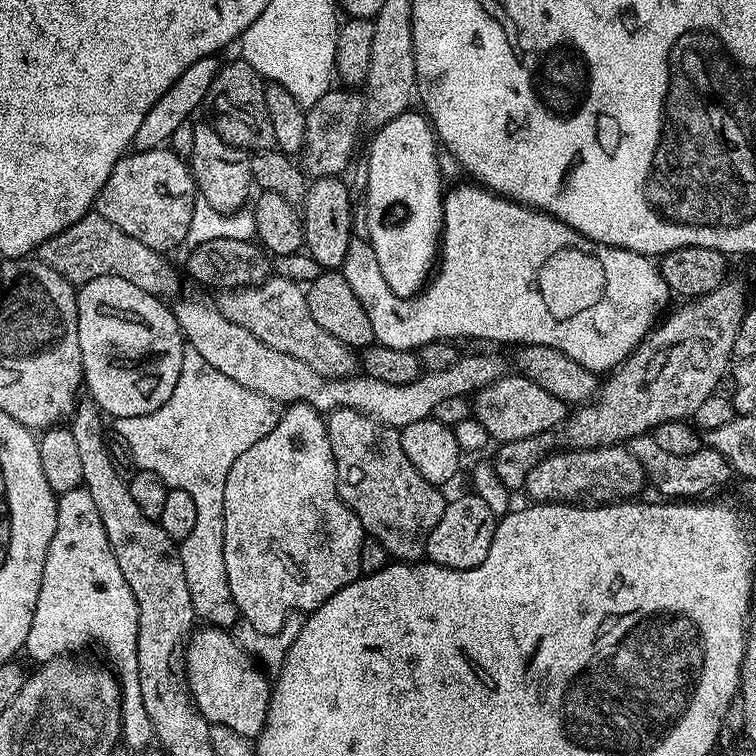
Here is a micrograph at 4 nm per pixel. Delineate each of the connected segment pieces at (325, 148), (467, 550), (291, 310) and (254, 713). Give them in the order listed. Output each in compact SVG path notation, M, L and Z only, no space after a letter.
M329 90L325 96L318 98L318 102L307 109L306 142L302 153L303 163L313 177L340 176L348 168L350 154L356 148L356 135L360 132L360 119L364 116L366 100L359 91L344 90L336 92Z
M475 494L460 496L457 500L449 499L445 503L442 518L438 518L438 526L434 526L426 538L424 556L433 564L458 570L470 570L486 562L486 554L490 554L490 542L494 542L498 523L497 513L492 512L495 512L493 505Z
M272 278L255 286L237 288L225 296L228 297L218 305L226 319L245 327L266 346L308 363L310 370L325 378L348 378L357 371L358 360L352 357L355 356L353 349L326 334L326 330L314 322L305 289L299 288L294 281Z
M216 626L205 628L207 628L205 632L197 631L195 633L190 649L186 654L186 678L193 699L196 701L196 706L203 713L209 725L221 724L222 726L230 726L230 730L238 730L238 734L243 736L249 738L259 737L264 731L264 725L268 723L270 680L267 680L255 668L257 665L250 659L249 654L236 644L227 631L221 630Z

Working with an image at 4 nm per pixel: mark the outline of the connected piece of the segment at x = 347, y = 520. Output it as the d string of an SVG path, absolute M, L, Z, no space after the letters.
M289 403L280 412L280 421L250 450L242 450L242 454L234 460L230 466L230 474L226 474L226 490L224 491L224 561L226 562L226 578L230 586L232 601L236 604L237 613L250 626L258 630L262 635L275 637L276 632L284 628L291 612L304 612L311 614L321 608L325 602L338 590L342 590L350 582L360 579L360 555L362 554L362 542L366 539L364 528L360 525L360 519L340 501L340 494L336 491L336 463L334 454L330 450L330 438L328 437L328 425L325 417L316 409L305 403Z

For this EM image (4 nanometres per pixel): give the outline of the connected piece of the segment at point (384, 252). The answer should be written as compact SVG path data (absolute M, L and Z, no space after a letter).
M409 110L385 119L383 121L385 124L377 130L376 137L372 140L372 157L368 160L368 233L366 233L366 239L371 244L372 254L382 270L382 278L395 296L417 295L425 279L424 274L428 270L431 271L437 259L438 233L442 228L442 212L439 208L440 189L438 190L440 172L436 169L435 156L436 148L438 152L438 141L431 123L419 111L417 112Z

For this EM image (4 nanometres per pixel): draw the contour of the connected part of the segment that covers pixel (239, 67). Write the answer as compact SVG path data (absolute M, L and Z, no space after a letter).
M236 58L233 64L225 63L212 83L210 105L216 115L216 132L228 144L243 148L249 153L262 152L275 145L274 126L270 123L270 110L266 110L266 81L258 75L254 66Z

